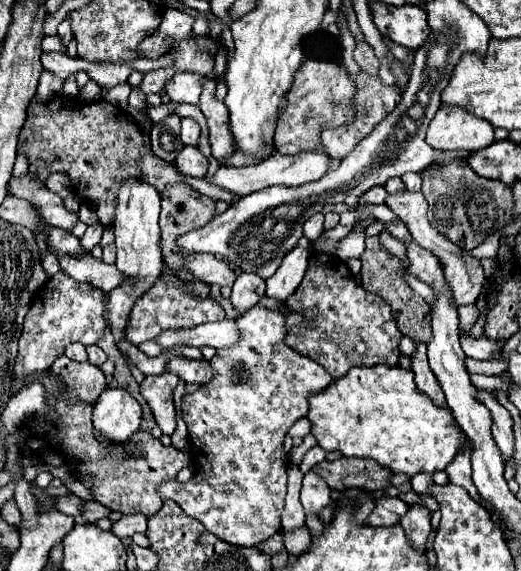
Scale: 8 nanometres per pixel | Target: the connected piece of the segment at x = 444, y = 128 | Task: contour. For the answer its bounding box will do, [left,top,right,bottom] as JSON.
[426,107,494,151]

